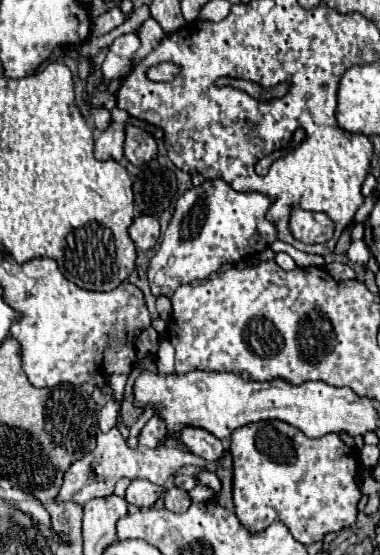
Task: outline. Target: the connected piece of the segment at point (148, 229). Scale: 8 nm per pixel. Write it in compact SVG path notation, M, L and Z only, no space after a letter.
M141 214L133 220L131 228L129 228L129 236L131 240L137 244L137 248L141 250L149 250L157 244L159 240L159 218L151 216L151 214Z

